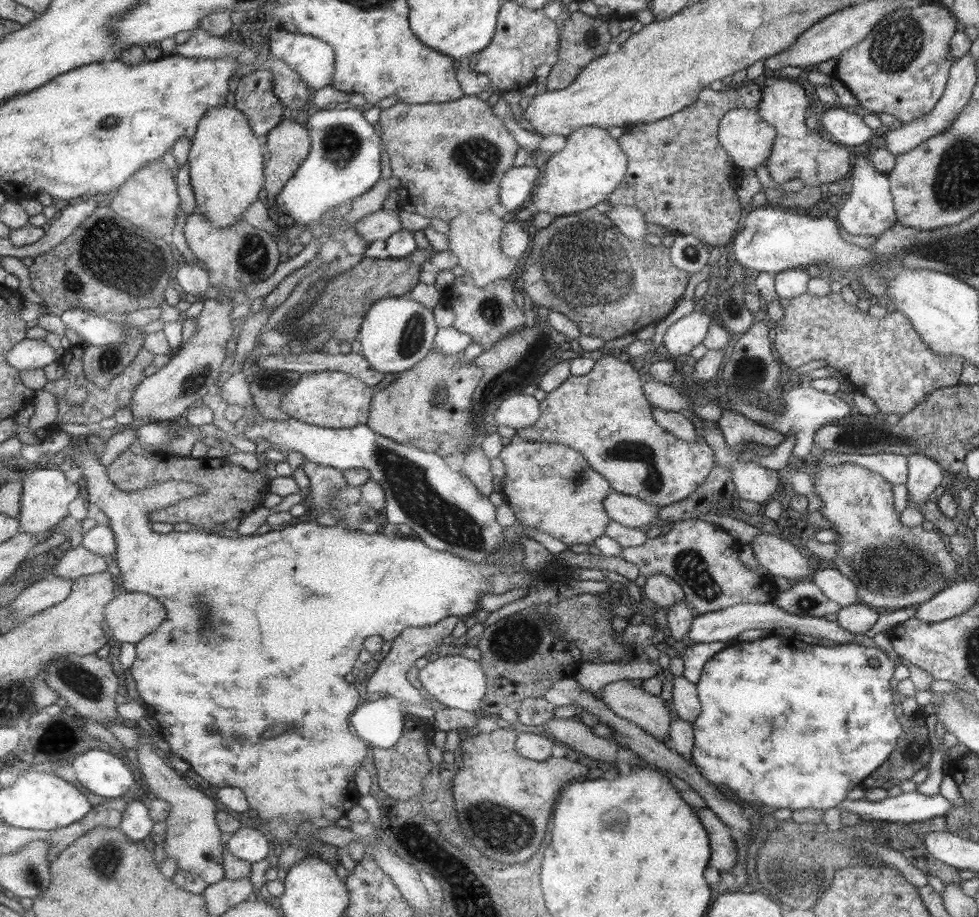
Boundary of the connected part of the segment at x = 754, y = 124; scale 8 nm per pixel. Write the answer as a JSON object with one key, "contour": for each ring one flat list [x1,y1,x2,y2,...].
{"contour":[[755,107,729,110,719,123,720,145,739,170,751,169,753,171,767,161,772,153,772,145,775,139,775,128,769,126,760,118]]}

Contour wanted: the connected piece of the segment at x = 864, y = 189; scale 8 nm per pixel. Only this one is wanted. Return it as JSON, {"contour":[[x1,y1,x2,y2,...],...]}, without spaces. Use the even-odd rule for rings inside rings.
{"contour":[[857,149,853,162,853,174,850,174,851,191,848,198,843,200,840,209,834,212,837,222,841,223,844,235,853,238,855,236,877,236,896,222,890,184,881,172,875,171,873,166,869,166,866,156,869,150]]}

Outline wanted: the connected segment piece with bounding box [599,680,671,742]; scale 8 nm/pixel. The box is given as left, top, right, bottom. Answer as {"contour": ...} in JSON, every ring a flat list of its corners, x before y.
{"contour":[[630,680,605,683,599,693,604,705,618,718,625,718,658,741,668,736,671,717,659,696,645,692]]}

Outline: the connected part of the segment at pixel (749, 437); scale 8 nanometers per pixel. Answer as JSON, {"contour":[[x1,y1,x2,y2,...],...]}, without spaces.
{"contour":[[726,409,721,410,717,427,721,431,723,441,730,448,742,441,757,442,773,448,789,436,787,432,777,432,777,430,760,425,740,413]]}

